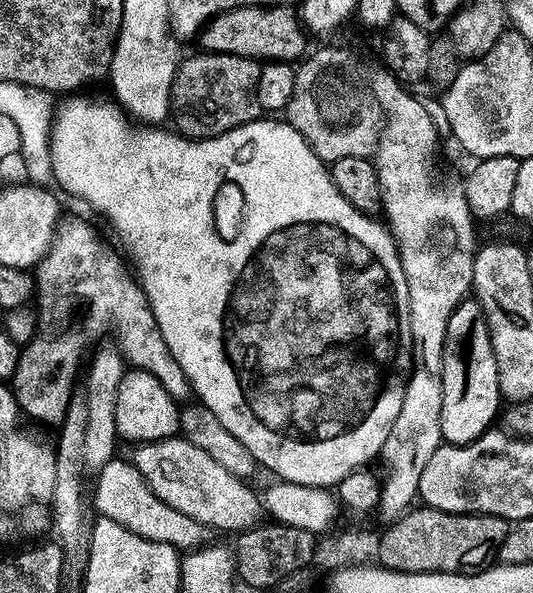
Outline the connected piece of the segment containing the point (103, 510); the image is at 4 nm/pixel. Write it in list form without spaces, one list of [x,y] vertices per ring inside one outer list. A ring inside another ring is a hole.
[[[111,459],[95,476],[94,505],[101,518],[117,521],[146,540],[162,541],[179,551],[196,550],[209,542],[209,528],[158,498],[136,466],[120,459]]]

